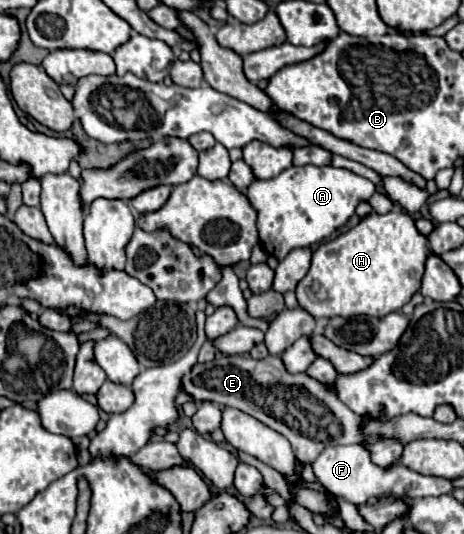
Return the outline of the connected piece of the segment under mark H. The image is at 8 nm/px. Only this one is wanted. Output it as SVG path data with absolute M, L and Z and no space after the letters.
M398 209L398 211L390 211L386 215L370 213L356 227L338 235L336 239L320 243L314 249L310 271L296 287L296 299L298 299L300 307L306 309L316 319L336 317L336 315L340 315L340 317L388 315L392 311L398 311L402 305L406 305L412 299L412 295L420 289L428 255L430 255L428 239L426 239L426 235L422 235L416 229L414 219L406 211Z

